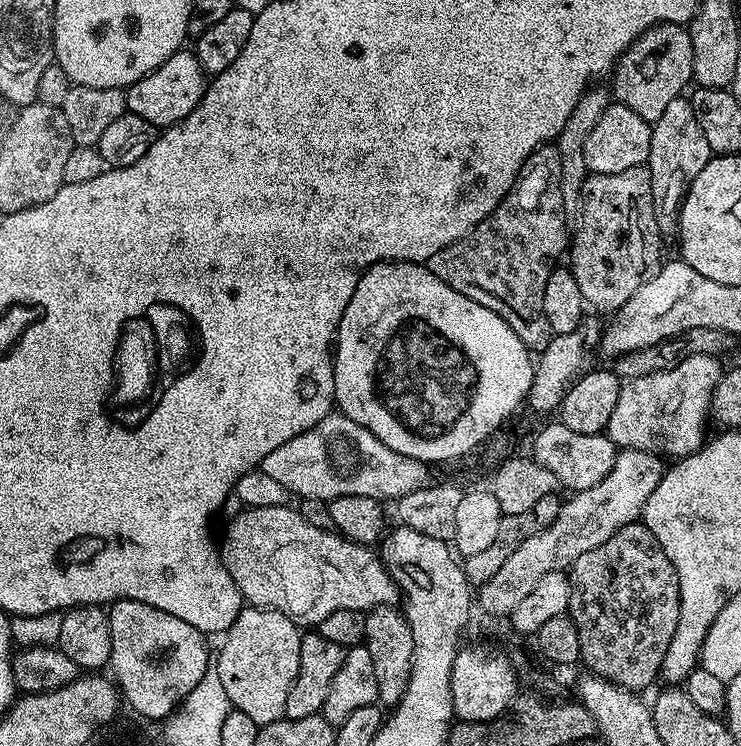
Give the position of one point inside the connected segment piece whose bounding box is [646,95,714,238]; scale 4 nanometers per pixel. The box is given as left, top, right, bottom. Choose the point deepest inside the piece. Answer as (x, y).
(678, 149)

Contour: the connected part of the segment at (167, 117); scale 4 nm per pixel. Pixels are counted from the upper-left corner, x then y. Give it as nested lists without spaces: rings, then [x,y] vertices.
[[[181,50],[127,88],[126,108],[127,111],[138,114],[138,118],[146,118],[146,122],[150,122],[158,130],[163,130],[172,124],[179,124],[196,109],[204,96],[205,87],[206,73],[198,62],[195,51]]]

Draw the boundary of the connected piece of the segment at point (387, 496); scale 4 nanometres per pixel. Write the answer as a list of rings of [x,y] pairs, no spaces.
[[[339,410],[329,412],[326,418],[322,418],[322,422],[318,422],[310,430],[270,450],[270,454],[266,454],[266,458],[260,463],[259,471],[270,474],[270,478],[276,479],[277,482],[282,482],[282,486],[286,486],[286,490],[293,497],[300,496],[299,498],[311,498],[325,502],[346,494],[362,494],[362,498],[395,502],[416,488],[425,487],[430,480],[428,477],[429,465],[390,450],[390,446],[378,442],[378,438],[374,438],[370,430],[358,426],[358,422],[346,418]]]

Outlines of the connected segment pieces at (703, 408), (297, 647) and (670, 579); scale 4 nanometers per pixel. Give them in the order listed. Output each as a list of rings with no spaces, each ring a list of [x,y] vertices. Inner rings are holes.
[[[695,356],[678,362],[674,370],[662,370],[658,374],[646,374],[642,378],[621,383],[618,402],[614,405],[614,414],[610,414],[606,435],[614,441],[617,449],[653,452],[661,458],[679,458],[696,452],[702,443],[700,431],[704,428],[704,419],[707,421],[710,416],[712,391],[718,386],[722,375],[720,362],[714,356]]]
[[[241,607],[214,660],[229,705],[235,711],[249,715],[259,725],[285,717],[286,697],[297,677],[301,658],[301,638],[299,625],[288,615],[269,608]]]
[[[642,522],[623,524],[614,535],[606,538],[606,542],[602,542],[602,546],[586,550],[567,573],[570,582],[567,615],[572,617],[574,626],[578,626],[580,664],[588,667],[585,669],[591,675],[606,678],[611,684],[634,693],[657,683],[662,658],[666,658],[670,638],[674,638],[674,630],[678,630],[680,591],[678,574],[652,531]]]

